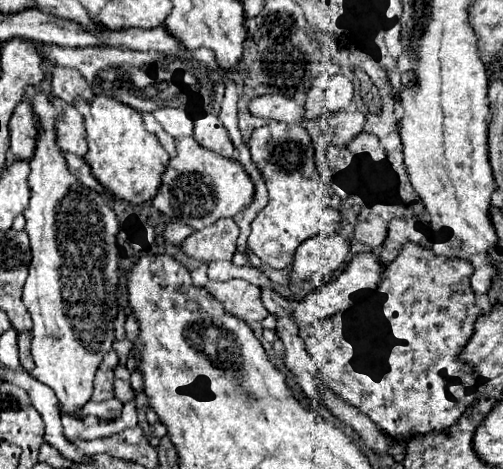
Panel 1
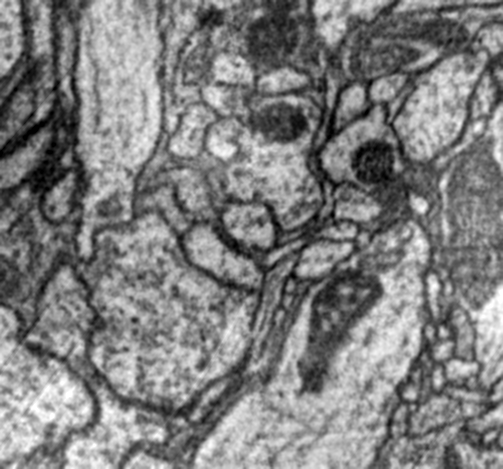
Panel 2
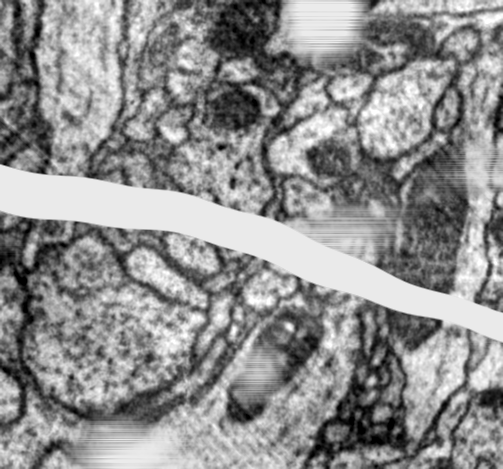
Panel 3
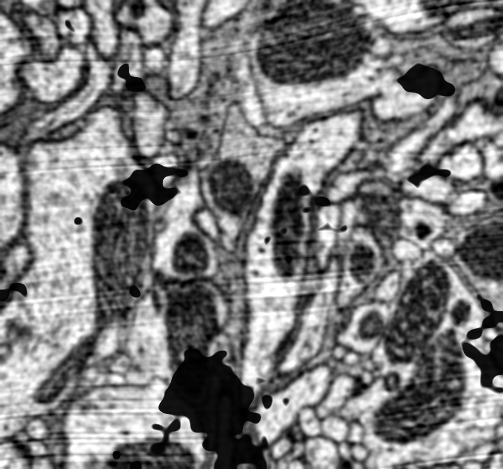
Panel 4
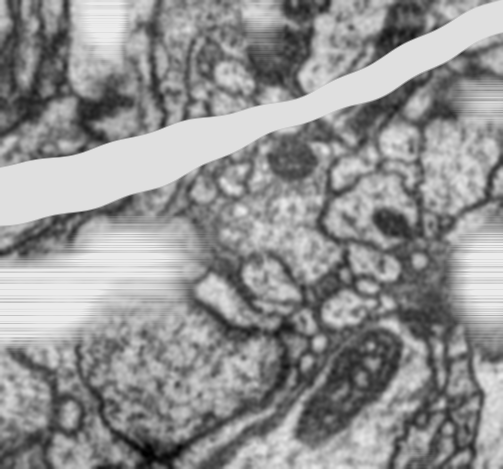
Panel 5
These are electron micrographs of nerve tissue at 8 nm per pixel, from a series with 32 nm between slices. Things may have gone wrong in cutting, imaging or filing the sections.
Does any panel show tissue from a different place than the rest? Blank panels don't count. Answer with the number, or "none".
4

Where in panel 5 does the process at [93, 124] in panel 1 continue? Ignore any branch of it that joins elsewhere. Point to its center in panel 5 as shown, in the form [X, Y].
[461, 148]

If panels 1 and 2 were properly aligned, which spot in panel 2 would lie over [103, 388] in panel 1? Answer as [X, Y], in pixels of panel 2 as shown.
[466, 346]

